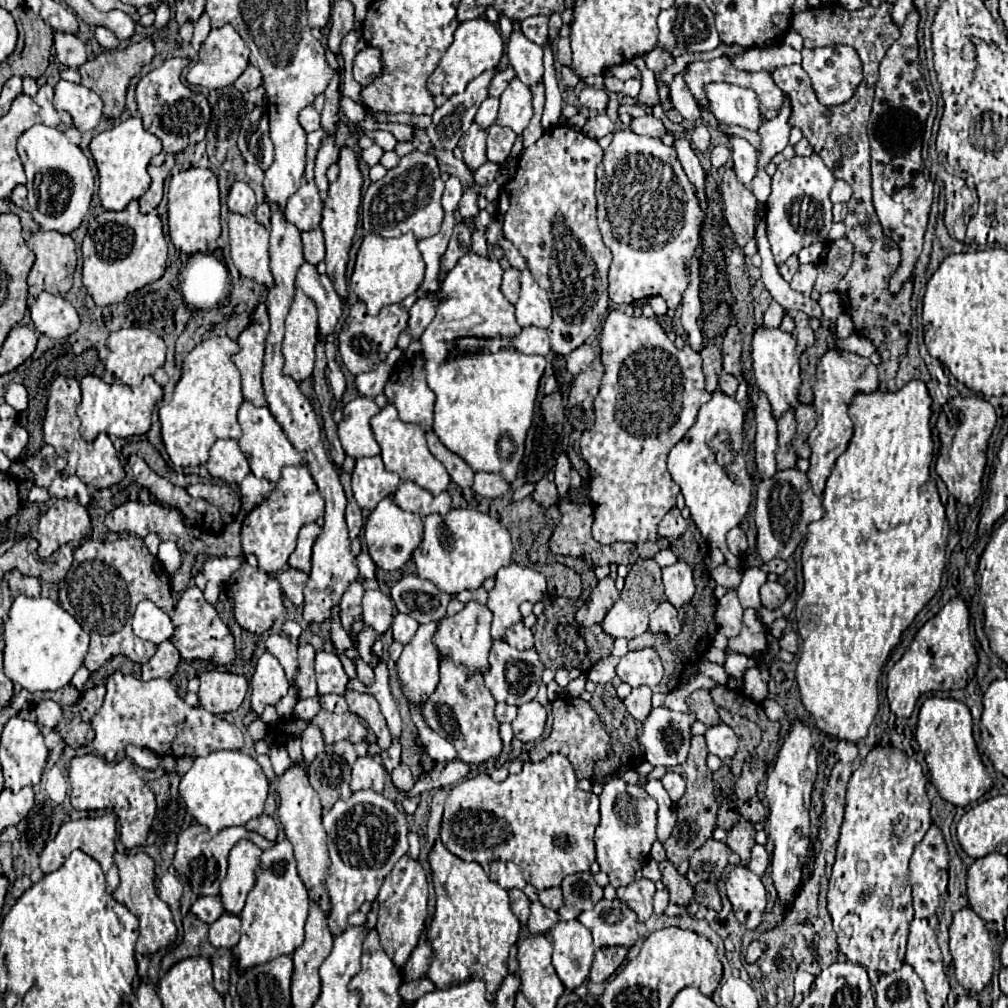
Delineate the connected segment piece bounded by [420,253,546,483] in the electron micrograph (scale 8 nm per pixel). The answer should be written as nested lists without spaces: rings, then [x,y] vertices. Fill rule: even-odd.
[[[466,253],[444,279],[442,295],[448,295],[448,299],[438,305],[436,317],[422,333],[420,341],[426,357],[428,387],[436,393],[434,433],[444,447],[460,455],[474,473],[486,471],[504,475],[504,481],[512,483],[524,459],[524,439],[532,425],[538,381],[546,361],[540,355],[524,355],[510,349],[492,355],[462,353],[450,357],[450,345],[446,343],[464,335],[514,337],[520,333],[522,327],[516,323],[514,305],[500,293],[502,273],[496,259]],[[500,437],[510,437],[514,441],[516,449],[512,455],[500,455]]]

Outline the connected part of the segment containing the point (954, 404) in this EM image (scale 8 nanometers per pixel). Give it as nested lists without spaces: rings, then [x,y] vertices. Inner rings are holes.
[[[956,397],[948,401],[938,417],[936,429],[940,435],[940,453],[936,459],[936,473],[946,483],[956,501],[972,505],[982,489],[982,475],[986,467],[986,445],[996,425],[994,407],[980,397]]]

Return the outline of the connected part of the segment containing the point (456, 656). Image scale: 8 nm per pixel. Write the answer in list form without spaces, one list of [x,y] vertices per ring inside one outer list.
[[[466,603],[462,611],[458,611],[454,617],[442,617],[438,621],[438,627],[432,635],[432,641],[440,653],[440,659],[450,657],[456,665],[464,665],[468,669],[468,675],[474,673],[486,673],[488,671],[488,653],[492,649],[492,637],[490,637],[490,623],[492,613],[486,605],[480,603]]]

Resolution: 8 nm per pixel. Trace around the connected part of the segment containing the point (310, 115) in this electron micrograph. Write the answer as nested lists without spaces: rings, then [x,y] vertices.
[[[312,105],[306,107],[306,109],[302,109],[302,113],[300,113],[300,125],[304,127],[306,133],[320,129],[320,113]]]

